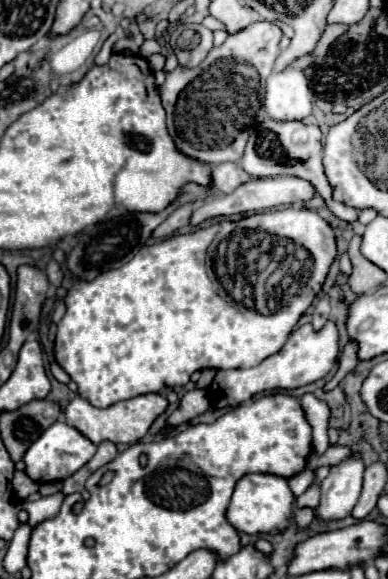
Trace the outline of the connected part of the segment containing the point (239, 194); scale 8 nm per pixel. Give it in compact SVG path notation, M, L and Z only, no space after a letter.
M275 176L275 178L257 178L241 184L235 192L227 196L215 196L211 200L195 204L191 224L197 226L209 218L215 216L231 216L231 214L247 214L247 212L257 212L257 210L269 210L275 206L285 206L285 204L305 204L311 196L315 194L315 188L311 182L295 176Z

